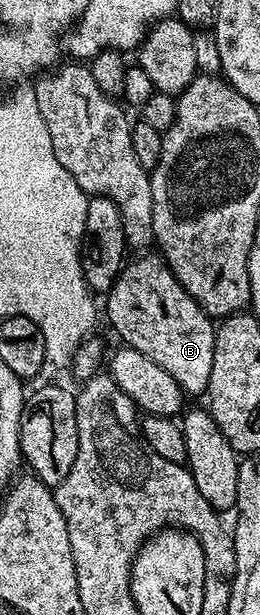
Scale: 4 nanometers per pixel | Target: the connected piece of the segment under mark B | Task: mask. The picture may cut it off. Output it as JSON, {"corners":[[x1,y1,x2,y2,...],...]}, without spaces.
{"corners":[[140,254,137,260,129,259,124,267,120,269,120,275,116,277,116,281,112,284,112,289,106,293,108,300,108,320,112,323,112,328,121,336,123,343,129,348,138,350,138,354,146,354,146,358,150,358,153,362,158,362,158,366,162,366,162,370,166,370,166,374,170,374,170,378,174,378,174,382,178,382,178,386,189,397,203,397,207,393,210,386,210,369,214,367,214,338,216,337,216,324,213,317,202,310,202,306,189,292,182,286,182,282,178,282,178,278,174,278,174,274,170,270,170,266,164,261,164,257,159,254,153,256,144,256,148,254]]}

